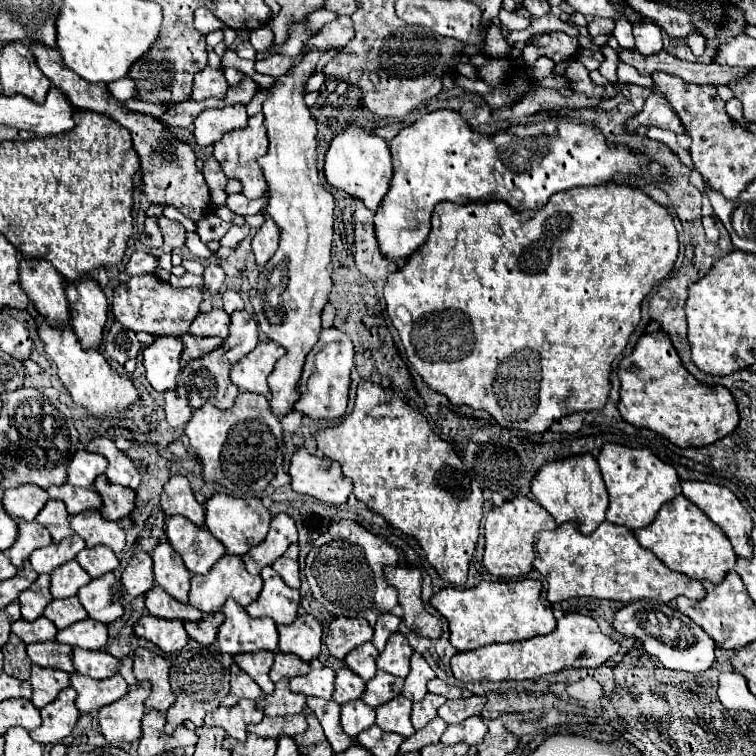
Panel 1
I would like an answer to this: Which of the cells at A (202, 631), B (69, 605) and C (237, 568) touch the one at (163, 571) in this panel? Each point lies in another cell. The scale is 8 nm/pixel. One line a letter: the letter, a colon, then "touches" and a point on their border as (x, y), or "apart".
A: apart
B: apart
C: touches (188, 589)

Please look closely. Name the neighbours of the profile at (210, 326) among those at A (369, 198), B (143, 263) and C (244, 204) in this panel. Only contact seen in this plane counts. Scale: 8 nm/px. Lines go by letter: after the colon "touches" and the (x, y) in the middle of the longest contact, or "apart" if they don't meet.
A: apart
B: apart
C: apart

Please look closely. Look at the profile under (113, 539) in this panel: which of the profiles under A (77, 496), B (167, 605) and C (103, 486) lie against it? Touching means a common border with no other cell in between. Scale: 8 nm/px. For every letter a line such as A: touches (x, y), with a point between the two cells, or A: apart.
A: touches (85, 511)
B: apart
C: touches (106, 518)

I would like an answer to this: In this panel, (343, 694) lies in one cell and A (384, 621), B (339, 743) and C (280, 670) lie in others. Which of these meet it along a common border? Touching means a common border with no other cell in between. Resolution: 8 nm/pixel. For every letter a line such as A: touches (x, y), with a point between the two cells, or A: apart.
A: apart
B: touches (335, 702)
C: apart

